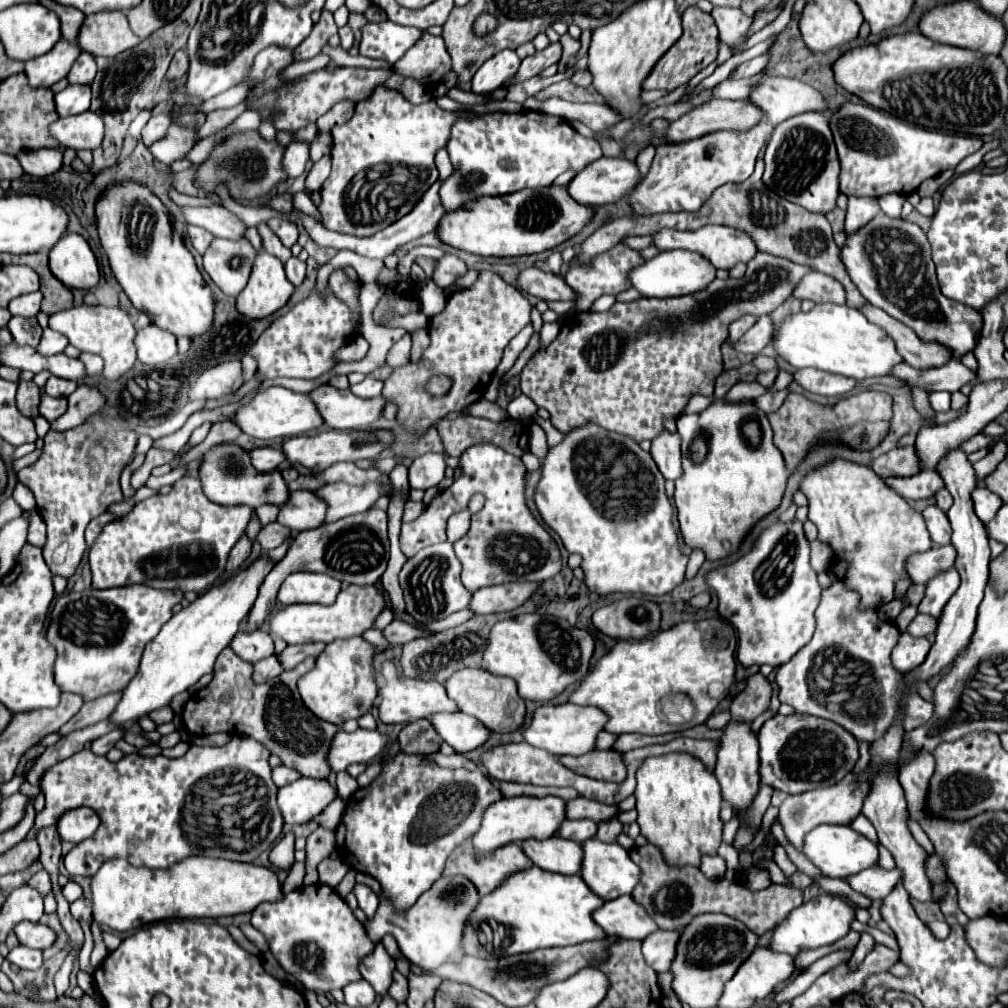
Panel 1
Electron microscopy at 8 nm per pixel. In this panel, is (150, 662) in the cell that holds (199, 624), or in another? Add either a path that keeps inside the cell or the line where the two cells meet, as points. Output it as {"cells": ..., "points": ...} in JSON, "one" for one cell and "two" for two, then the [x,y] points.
{"cells":"one","points":[[176,651]]}

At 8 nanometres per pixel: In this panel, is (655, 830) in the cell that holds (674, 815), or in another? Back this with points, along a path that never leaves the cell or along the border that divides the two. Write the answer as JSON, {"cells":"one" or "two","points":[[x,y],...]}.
{"cells":"one","points":[[666,822]]}

